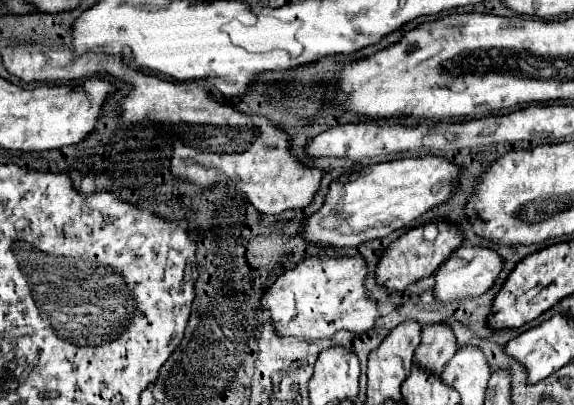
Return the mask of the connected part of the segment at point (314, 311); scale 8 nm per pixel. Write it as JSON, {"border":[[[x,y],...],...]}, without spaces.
{"border":[[[362,255],[356,257],[306,257],[300,261],[294,269],[280,275],[270,289],[262,297],[262,311],[268,311],[274,319],[274,327],[282,337],[296,335],[300,339],[322,339],[332,337],[340,329],[348,329],[354,333],[364,333],[372,329],[374,321],[380,317],[378,303],[368,297],[368,291],[364,287],[368,275],[368,267]]]}

